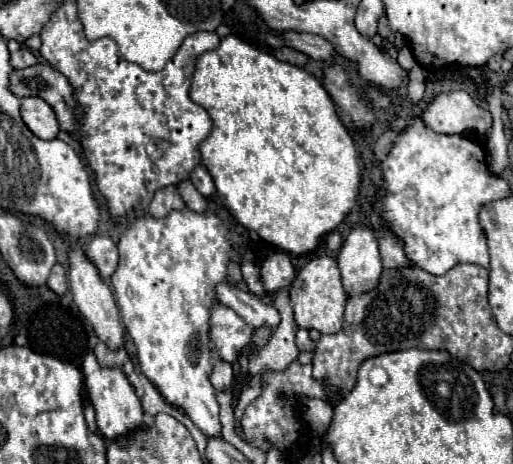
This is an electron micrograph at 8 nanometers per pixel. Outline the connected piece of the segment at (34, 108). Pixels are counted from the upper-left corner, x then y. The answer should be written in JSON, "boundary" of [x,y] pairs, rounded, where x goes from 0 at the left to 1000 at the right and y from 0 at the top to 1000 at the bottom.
{"boundary":[[[45,211],[41,250],[68,293],[84,302],[103,302],[115,293],[115,263],[107,241],[84,211]]]}

